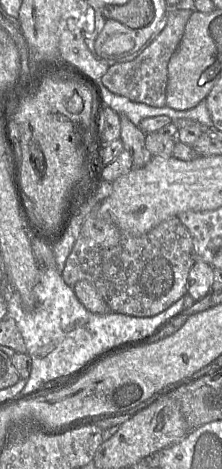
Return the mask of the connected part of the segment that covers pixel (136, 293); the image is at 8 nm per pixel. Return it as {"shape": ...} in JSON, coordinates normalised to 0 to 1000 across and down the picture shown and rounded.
{"shape":[[[455,429],[383,469],[297,554],[279,593],[324,614],[360,597],[414,603],[505,665],[680,676],[734,665],[847,625],[842,597],[874,561],[874,510],[797,461],[757,465],[635,503],[595,503],[532,486],[477,452],[464,454]]]}

